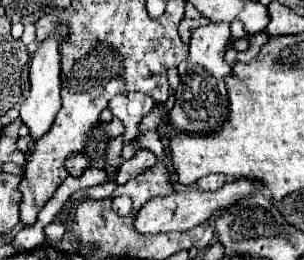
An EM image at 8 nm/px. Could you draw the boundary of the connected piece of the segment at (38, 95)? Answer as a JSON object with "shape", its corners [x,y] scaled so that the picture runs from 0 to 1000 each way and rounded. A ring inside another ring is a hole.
{"shape":[[[204,104],[184,112],[184,127],[171,127],[151,165],[132,173],[132,188],[118,196],[118,212],[105,219],[105,250],[99,250],[99,365],[86,381],[86,396],[66,419],[66,458],[72,473],[99,496],[99,527],[105,535],[132,535],[178,473],[191,427],[197,427],[197,219],[191,219],[191,165],[211,150],[217,119],[204,119]]]}

